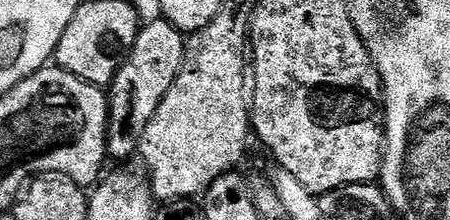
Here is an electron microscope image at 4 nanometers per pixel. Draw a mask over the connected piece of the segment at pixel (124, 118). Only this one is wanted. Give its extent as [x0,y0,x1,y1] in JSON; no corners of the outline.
[106,19,186,161]

